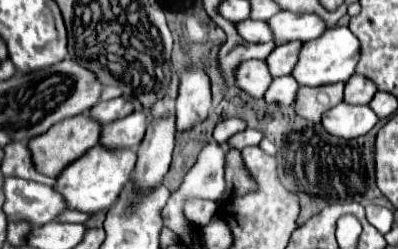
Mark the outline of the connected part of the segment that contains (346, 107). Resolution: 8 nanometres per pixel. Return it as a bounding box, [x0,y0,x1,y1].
[322,101,380,139]

